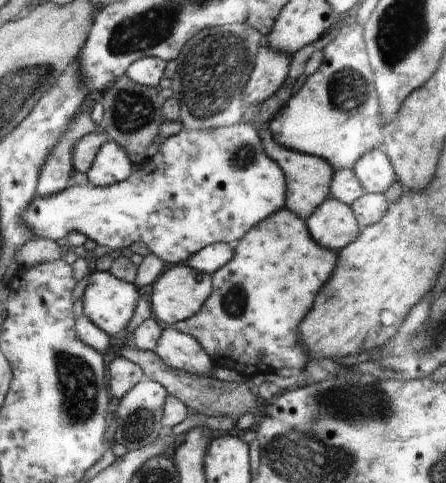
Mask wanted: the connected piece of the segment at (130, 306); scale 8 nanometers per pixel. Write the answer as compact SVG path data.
M95 271L89 276L88 285L81 298L83 304L83 315L88 317L101 331L113 338L120 334L129 326L130 319L133 318L140 299L138 290L134 288L134 283L116 278L110 271Z

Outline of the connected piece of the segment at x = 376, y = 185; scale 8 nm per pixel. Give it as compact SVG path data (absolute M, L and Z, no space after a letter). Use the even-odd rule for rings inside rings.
M379 148L362 155L352 169L366 193L384 194L396 181L393 166Z

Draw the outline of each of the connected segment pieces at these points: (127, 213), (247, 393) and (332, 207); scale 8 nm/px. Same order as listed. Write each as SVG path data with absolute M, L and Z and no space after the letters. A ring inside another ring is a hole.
M238 123L229 127L218 127L212 130L188 130L183 128L178 134L164 141L157 153L151 158L146 158L140 164L140 169L133 172L132 176L123 180L121 183L114 183L107 187L97 187L92 183L83 185L70 185L67 189L62 190L58 194L45 197L34 197L32 203L25 208L24 215L21 216L22 224L31 232L31 236L36 238L50 238L60 243L64 241L66 235L76 231L84 233L84 236L94 240L94 242L106 246L106 248L127 248L134 242L144 242L147 247L158 258L161 258L166 264L177 265L186 263L187 260L202 250L205 246L214 243L229 244L233 250L238 246L238 241L252 228L264 220L267 216L278 212L285 208L286 200L286 177L283 175L282 169L266 154L262 141L257 131L248 123Z
M131 339L124 342L120 348L116 347L116 351L122 357L126 357L137 365L141 365L141 368L144 370L144 379L158 381L170 396L183 402L192 413L200 412L204 416L231 416L237 420L246 411L252 412L256 419L262 416L264 404L258 400L247 383L221 381L208 375L198 376L190 374L185 370L172 368L164 364L154 351L141 351L132 344Z
M334 198L317 206L305 221L312 238L334 252L354 242L360 232L350 205Z

